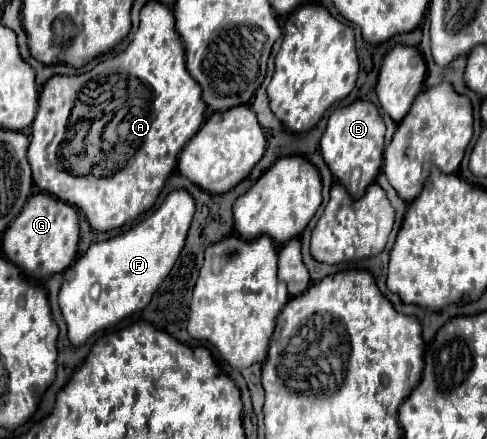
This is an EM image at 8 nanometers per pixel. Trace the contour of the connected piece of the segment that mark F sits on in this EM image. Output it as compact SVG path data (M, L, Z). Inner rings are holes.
M173 190L153 216L115 238L91 244L89 250L63 272L59 306L67 322L71 344L79 346L87 342L93 334L115 326L129 314L143 310L149 304L151 296L171 272L179 252L183 250L193 214L193 196L187 190ZM95 284L99 286L97 300L93 292Z

